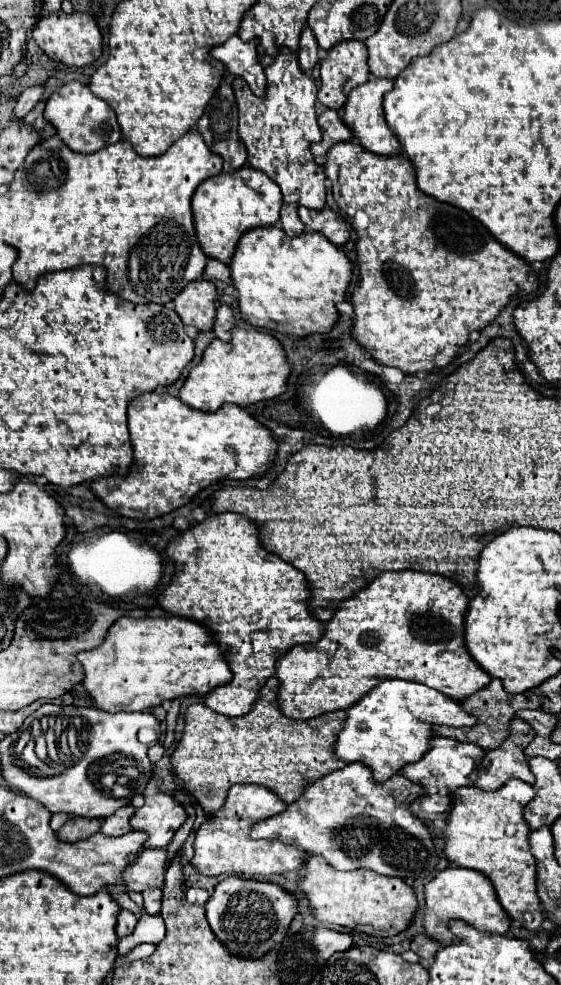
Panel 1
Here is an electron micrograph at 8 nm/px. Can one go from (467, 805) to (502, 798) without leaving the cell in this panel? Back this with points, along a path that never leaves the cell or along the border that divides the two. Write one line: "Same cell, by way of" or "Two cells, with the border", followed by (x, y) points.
Same cell, by way of (484, 805)

